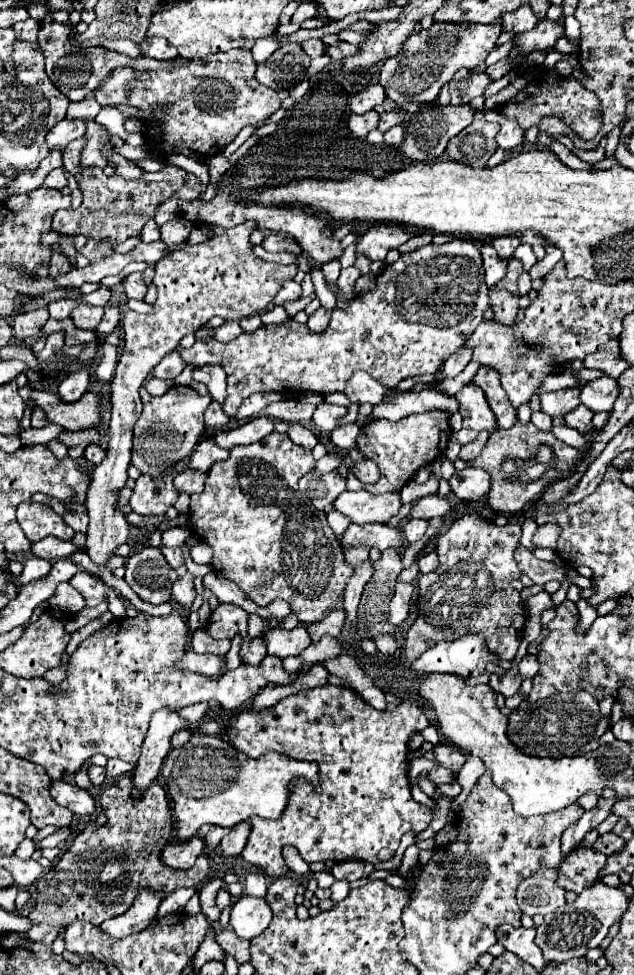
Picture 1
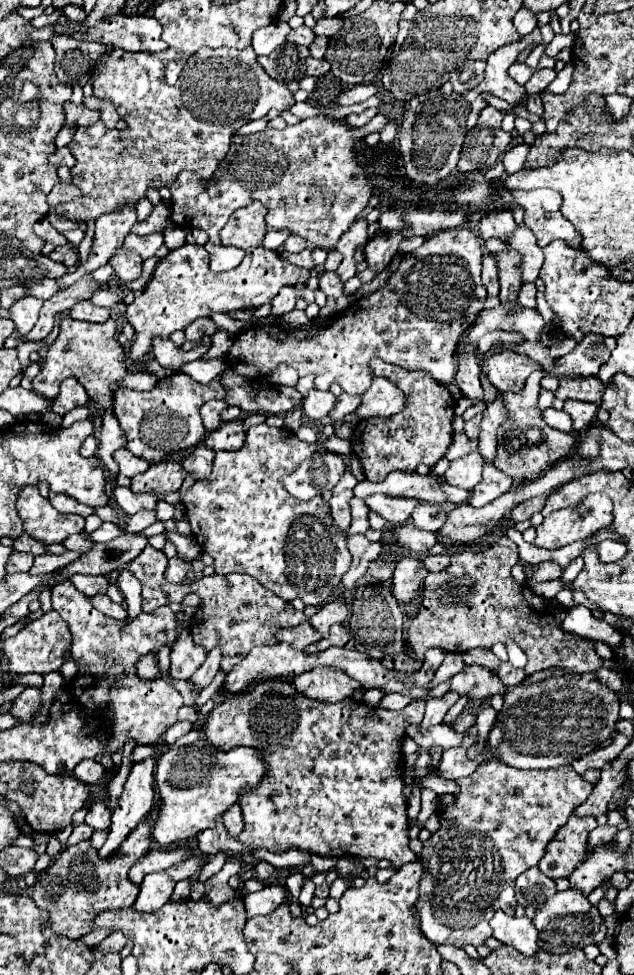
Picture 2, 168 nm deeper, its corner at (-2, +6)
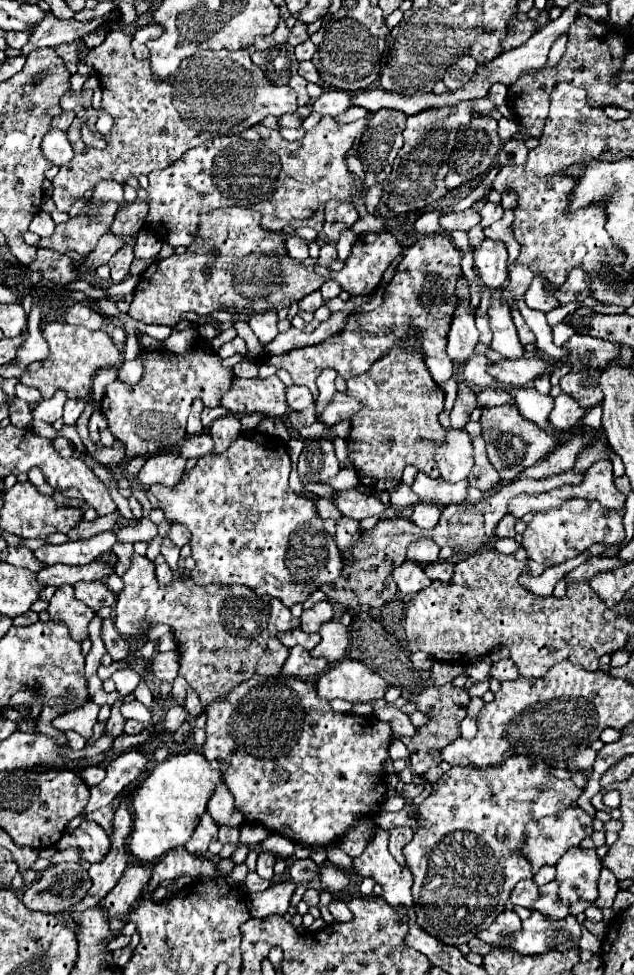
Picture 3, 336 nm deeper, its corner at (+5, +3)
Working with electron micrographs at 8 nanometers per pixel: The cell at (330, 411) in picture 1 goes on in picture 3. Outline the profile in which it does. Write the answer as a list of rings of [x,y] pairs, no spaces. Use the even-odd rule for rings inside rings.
[[[301,385],[287,387],[287,405],[293,411],[301,411],[311,403],[313,403],[313,395],[311,395],[311,391],[307,387],[301,387]]]

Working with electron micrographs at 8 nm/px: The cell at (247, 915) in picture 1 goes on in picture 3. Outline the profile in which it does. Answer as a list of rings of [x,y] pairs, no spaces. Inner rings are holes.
[[[283,881],[279,885],[271,885],[267,891],[263,893],[255,893],[251,895],[251,905],[249,905],[249,913],[251,917],[267,917],[267,915],[283,915],[287,913],[289,907],[289,897],[295,891],[295,883],[293,881]]]

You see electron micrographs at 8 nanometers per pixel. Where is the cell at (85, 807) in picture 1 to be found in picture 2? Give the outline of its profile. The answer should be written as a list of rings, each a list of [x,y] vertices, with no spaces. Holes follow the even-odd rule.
[[[100,800],[90,802],[88,814],[86,814],[86,822],[88,822],[94,830],[98,830],[98,828],[108,828],[108,826],[110,826],[110,812],[108,812],[106,804],[100,802]]]

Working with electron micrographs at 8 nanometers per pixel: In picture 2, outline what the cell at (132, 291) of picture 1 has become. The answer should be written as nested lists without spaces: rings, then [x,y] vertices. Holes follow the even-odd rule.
[[[118,248],[118,252],[110,258],[110,266],[114,268],[114,272],[128,284],[140,278],[142,262],[144,260],[136,256],[136,252],[124,252],[122,248]]]

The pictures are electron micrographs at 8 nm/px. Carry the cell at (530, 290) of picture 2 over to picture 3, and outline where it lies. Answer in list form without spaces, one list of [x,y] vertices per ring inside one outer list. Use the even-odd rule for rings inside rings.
[[[513,307],[513,321],[515,321],[515,327],[517,327],[517,331],[519,331],[519,341],[521,341],[523,345],[535,345],[535,335],[533,335],[533,331],[527,327],[527,323],[523,321],[523,317],[521,317],[521,313],[517,311],[517,307]]]

